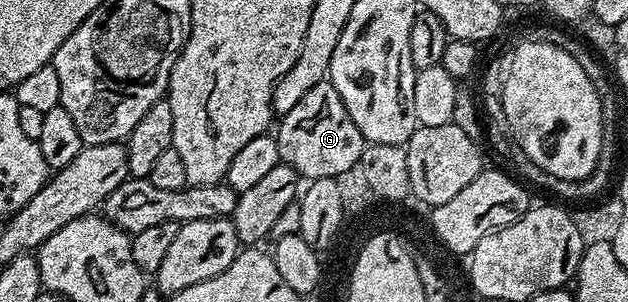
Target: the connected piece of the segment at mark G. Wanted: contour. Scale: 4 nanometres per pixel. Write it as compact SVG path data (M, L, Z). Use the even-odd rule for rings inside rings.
M325 79L293 107L293 111L282 114L277 132L279 142L279 159L282 164L293 167L300 178L317 177L342 178L342 173L354 170L359 164L365 144L361 131L357 131L357 123L349 119L349 111L345 111L345 103L341 103L341 95Z

